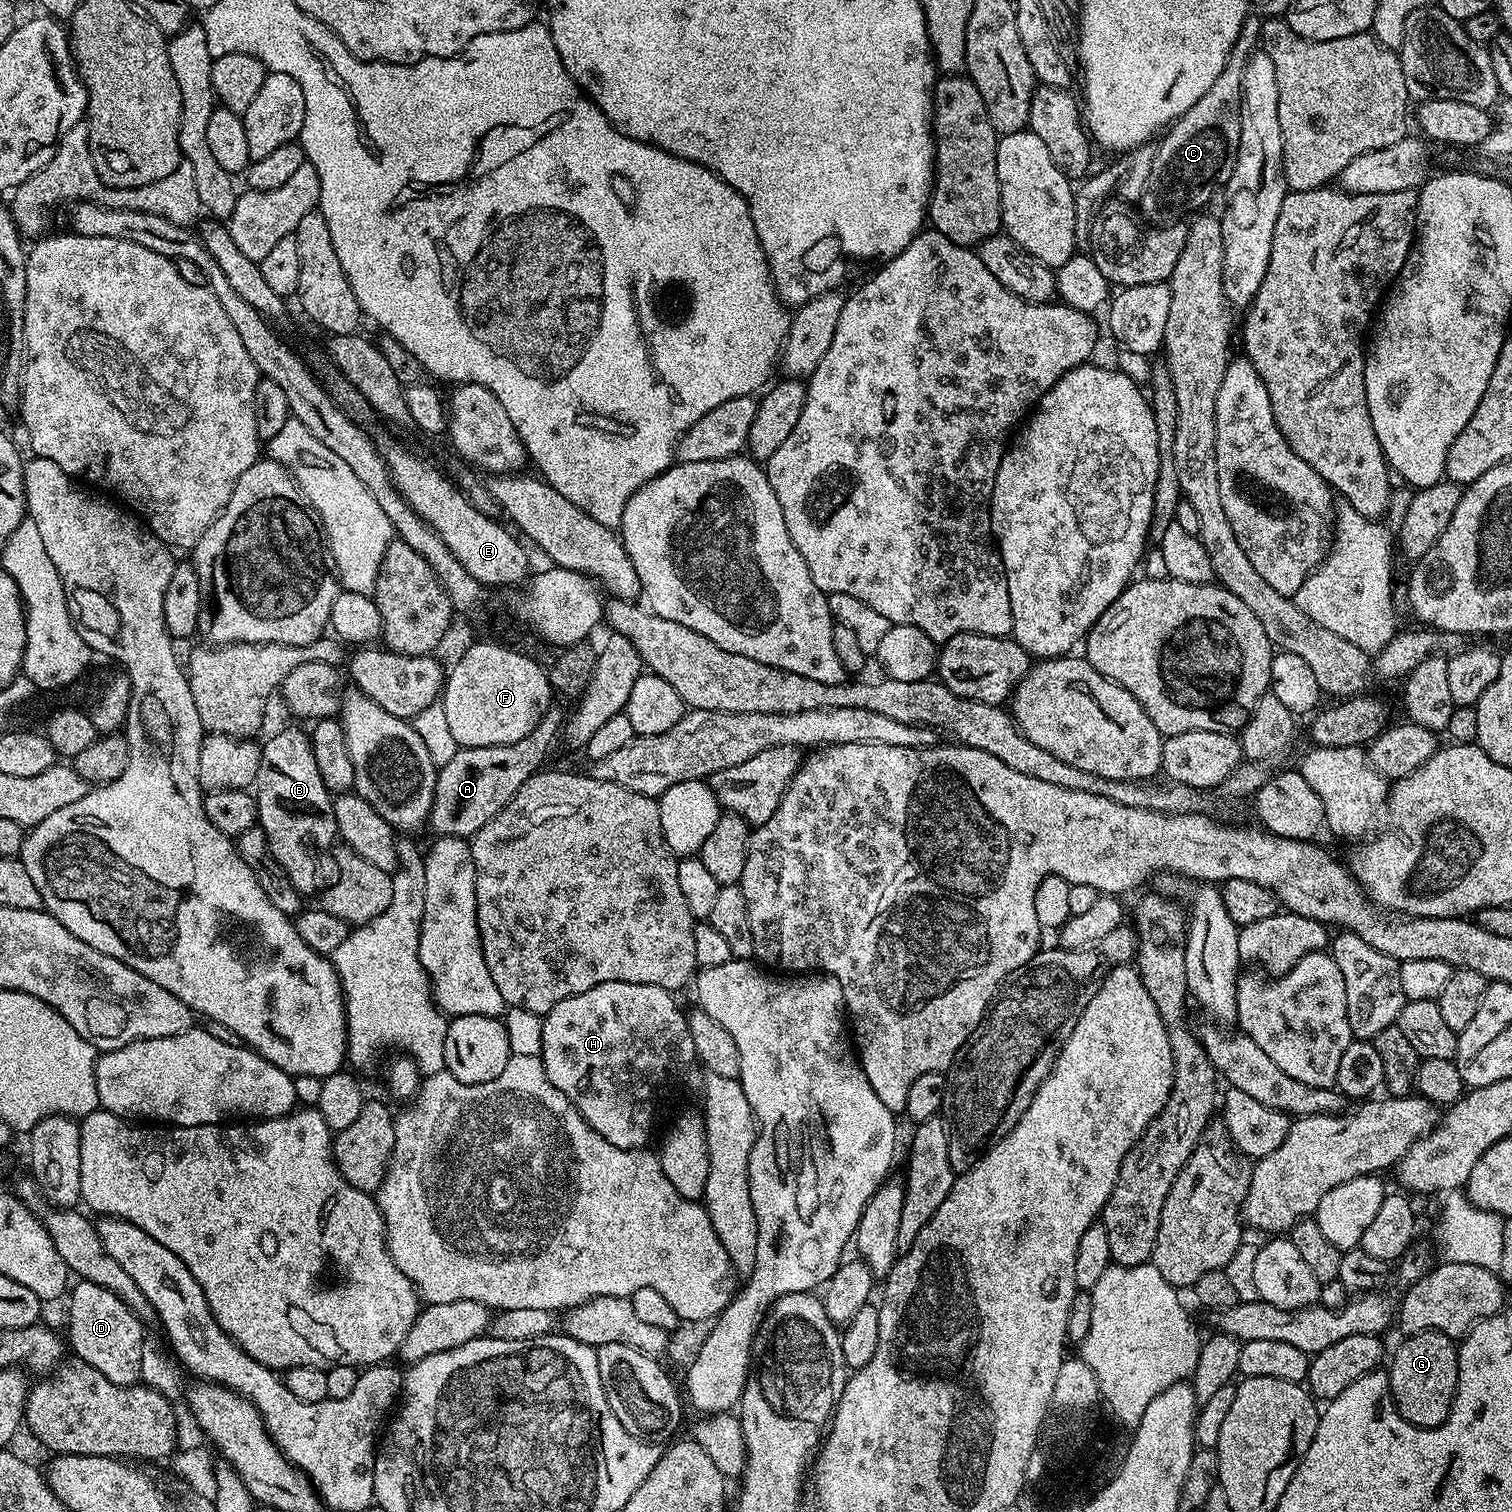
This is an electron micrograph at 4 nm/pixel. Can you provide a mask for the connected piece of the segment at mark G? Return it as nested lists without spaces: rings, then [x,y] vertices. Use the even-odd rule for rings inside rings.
[[[1438,1331],[1417,1332],[1404,1338],[1391,1366],[1388,1385],[1396,1409],[1404,1421],[1416,1428],[1436,1428],[1448,1420],[1456,1400],[1458,1380],[1457,1343],[1453,1337]]]

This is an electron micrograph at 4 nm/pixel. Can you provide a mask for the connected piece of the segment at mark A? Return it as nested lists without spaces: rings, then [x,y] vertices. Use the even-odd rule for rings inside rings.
[[[553,706],[542,714],[538,726],[526,734],[526,738],[518,738],[518,742],[513,744],[499,744],[498,746],[482,746],[481,748],[462,748],[459,747],[450,762],[439,765],[436,775],[436,797],[432,803],[430,813],[430,828],[436,836],[462,836],[471,838],[476,835],[490,818],[494,818],[518,794],[518,790],[530,777],[541,771],[544,759],[548,756],[548,747],[555,742],[556,736],[561,735],[564,721],[566,719],[565,709]]]

